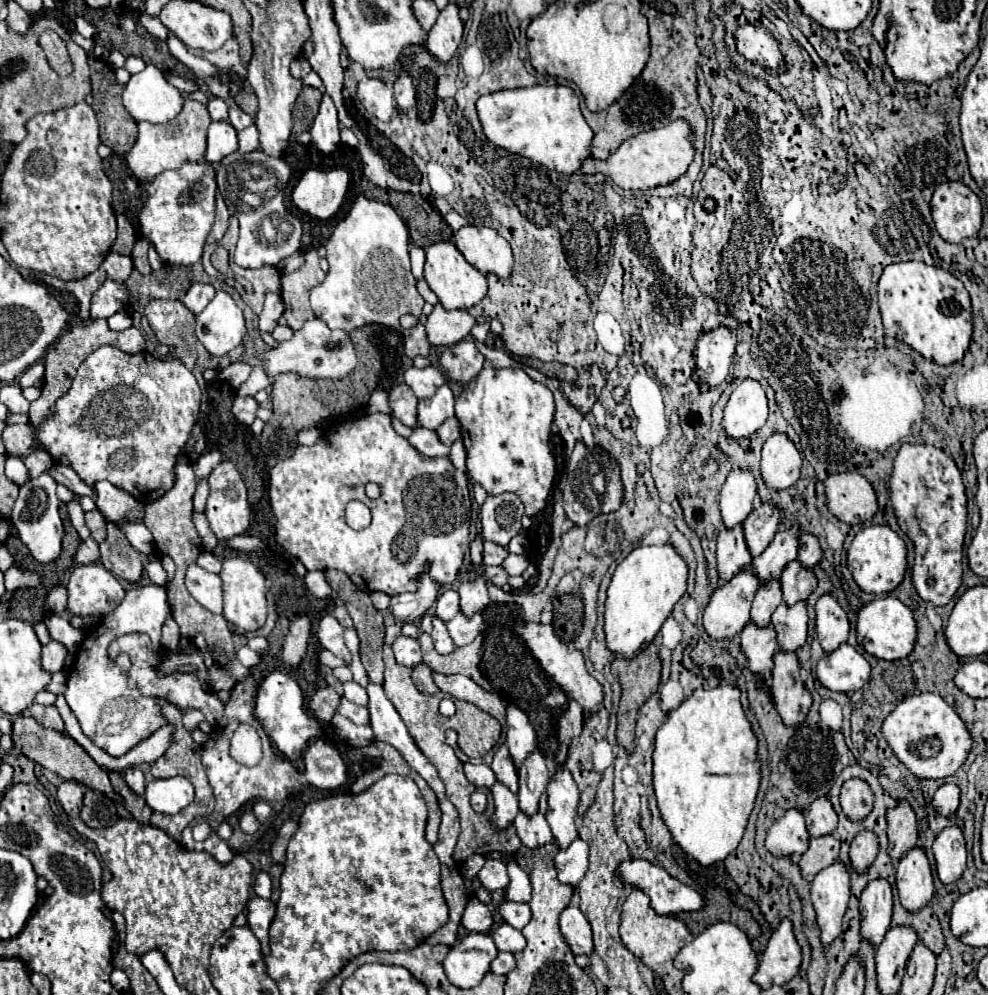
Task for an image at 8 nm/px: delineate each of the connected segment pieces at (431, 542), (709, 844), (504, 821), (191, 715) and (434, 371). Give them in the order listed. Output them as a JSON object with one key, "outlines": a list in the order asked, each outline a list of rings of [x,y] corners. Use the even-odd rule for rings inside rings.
{"outlines":[[[[373,413],[373,415],[361,415],[357,419],[347,419],[347,421],[339,421],[335,425],[331,425],[329,429],[323,431],[323,435],[319,437],[319,441],[311,447],[305,447],[305,445],[299,445],[295,449],[295,453],[283,461],[279,461],[271,473],[269,473],[269,495],[271,495],[271,509],[273,509],[273,515],[275,515],[275,529],[277,529],[277,535],[275,535],[275,541],[287,551],[291,553],[293,557],[297,557],[309,571],[315,571],[315,569],[337,569],[337,571],[343,571],[351,577],[351,581],[361,589],[361,591],[381,591],[381,593],[387,593],[387,595],[399,595],[399,593],[405,593],[405,591],[417,591],[417,577],[421,573],[425,573],[425,567],[423,563],[425,561],[431,561],[431,569],[429,569],[429,575],[435,583],[439,585],[451,585],[457,577],[457,571],[461,569],[463,565],[463,557],[465,553],[469,551],[469,523],[471,523],[471,501],[469,501],[469,481],[467,481],[467,475],[459,469],[453,467],[453,463],[449,461],[449,457],[425,457],[425,455],[419,455],[419,451],[415,451],[415,447],[411,447],[411,443],[407,443],[405,437],[397,435],[391,427],[391,417],[383,415],[383,413]],[[367,483],[377,483],[379,489],[381,489],[381,497],[379,499],[369,499],[365,495],[365,485]],[[351,499],[357,499],[357,501],[363,501],[369,509],[371,509],[371,525],[363,531],[353,531],[349,529],[349,525],[345,523],[345,505],[351,501]]],[[[721,685],[721,687],[715,687],[715,689],[697,689],[689,699],[685,699],[675,711],[671,711],[667,715],[667,721],[659,727],[657,731],[657,737],[655,737],[655,745],[653,751],[653,787],[655,787],[655,795],[657,795],[657,805],[659,805],[659,811],[661,811],[661,819],[663,823],[667,825],[667,829],[671,831],[675,843],[681,847],[681,851],[685,851],[687,855],[691,855],[697,863],[701,865],[713,865],[717,861],[723,861],[727,855],[731,855],[741,837],[743,837],[743,831],[745,831],[745,825],[747,825],[747,819],[753,811],[753,805],[755,805],[755,797],[757,797],[757,789],[759,789],[759,781],[761,781],[761,775],[759,775],[759,761],[757,761],[757,737],[753,735],[751,731],[751,725],[743,713],[743,707],[741,707],[741,701],[739,701],[741,693],[735,685]]],[[[499,781],[491,787],[495,813],[491,815],[491,825],[495,831],[505,831],[515,821],[515,815],[519,813],[517,795],[513,795],[507,787],[503,787]]],[[[189,711],[183,715],[183,725],[185,729],[197,729],[197,725],[205,721],[205,715],[201,711]]],[[[411,367],[405,371],[405,383],[413,389],[417,399],[429,399],[441,385],[445,385],[445,379],[437,367]]]]}

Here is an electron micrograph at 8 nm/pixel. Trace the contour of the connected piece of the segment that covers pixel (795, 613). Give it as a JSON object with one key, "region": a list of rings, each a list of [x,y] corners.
{"region":[[[781,603],[771,617],[771,625],[777,633],[777,645],[781,651],[797,651],[807,641],[807,609],[805,603],[787,607]]]}

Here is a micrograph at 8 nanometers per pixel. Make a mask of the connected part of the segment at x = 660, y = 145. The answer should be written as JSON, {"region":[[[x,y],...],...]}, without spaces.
{"region":[[[679,119],[675,123],[669,123],[663,129],[651,129],[651,131],[639,133],[639,135],[627,139],[605,161],[597,161],[591,157],[585,159],[581,165],[581,171],[585,175],[603,173],[603,175],[611,177],[621,189],[633,189],[633,191],[647,191],[647,189],[655,189],[659,185],[669,185],[669,183],[677,181],[687,171],[689,163],[693,161],[695,149],[689,141],[689,135],[691,135],[689,123]]]}

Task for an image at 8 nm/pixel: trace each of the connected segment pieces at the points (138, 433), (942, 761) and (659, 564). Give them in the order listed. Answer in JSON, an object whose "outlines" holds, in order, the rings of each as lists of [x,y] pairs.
{"outlines":[[[[111,345],[99,347],[79,365],[71,389],[59,399],[59,403],[55,403],[53,417],[39,429],[37,437],[41,445],[49,451],[53,461],[59,461],[59,455],[67,455],[73,471],[89,485],[105,479],[125,489],[141,503],[151,503],[163,497],[175,485],[177,455],[187,443],[200,412],[201,389],[193,373],[183,367],[185,365],[176,357],[163,361],[147,351],[131,355]]],[[[935,693],[905,697],[885,717],[881,733],[895,757],[919,779],[945,779],[955,775],[971,751],[971,735],[961,717]]],[[[647,545],[633,549],[615,569],[605,601],[607,649],[623,659],[633,659],[645,649],[687,587],[687,565],[671,545]]]]}

